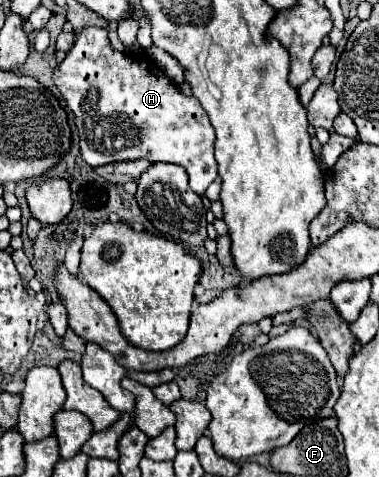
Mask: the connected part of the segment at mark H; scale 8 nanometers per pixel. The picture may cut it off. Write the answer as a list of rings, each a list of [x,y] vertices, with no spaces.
[[[83,27],[79,33],[75,33],[75,45],[67,51],[67,57],[55,67],[51,79],[63,95],[67,109],[73,113],[73,121],[79,131],[81,157],[87,165],[99,167],[115,161],[133,159],[147,159],[149,163],[175,163],[189,173],[189,185],[199,195],[203,195],[209,183],[217,177],[217,161],[213,157],[215,129],[199,99],[183,95],[175,85],[171,85],[165,75],[157,77],[157,65],[153,65],[149,59],[139,59],[113,49],[107,37],[107,29]]]

